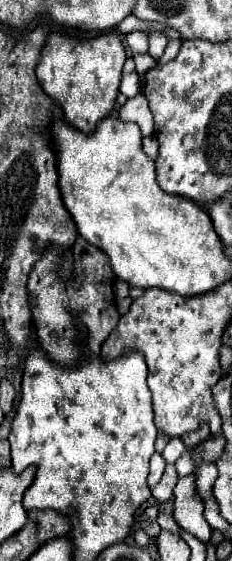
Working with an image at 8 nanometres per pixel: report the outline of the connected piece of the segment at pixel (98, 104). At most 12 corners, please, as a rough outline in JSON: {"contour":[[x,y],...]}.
{"contour":[[53,33],[35,73],[75,129],[115,107],[125,59],[117,33]]}

